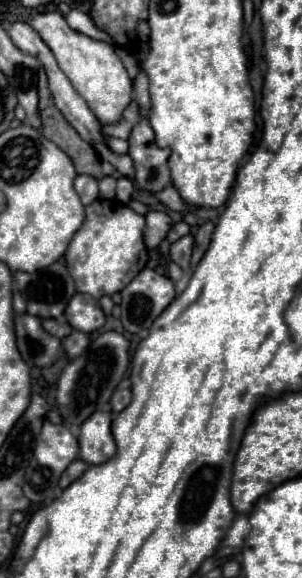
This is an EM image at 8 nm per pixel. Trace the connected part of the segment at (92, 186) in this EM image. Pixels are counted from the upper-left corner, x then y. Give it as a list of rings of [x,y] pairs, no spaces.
[[[75,180],[75,190],[77,190],[77,194],[85,206],[99,196],[97,180]]]

